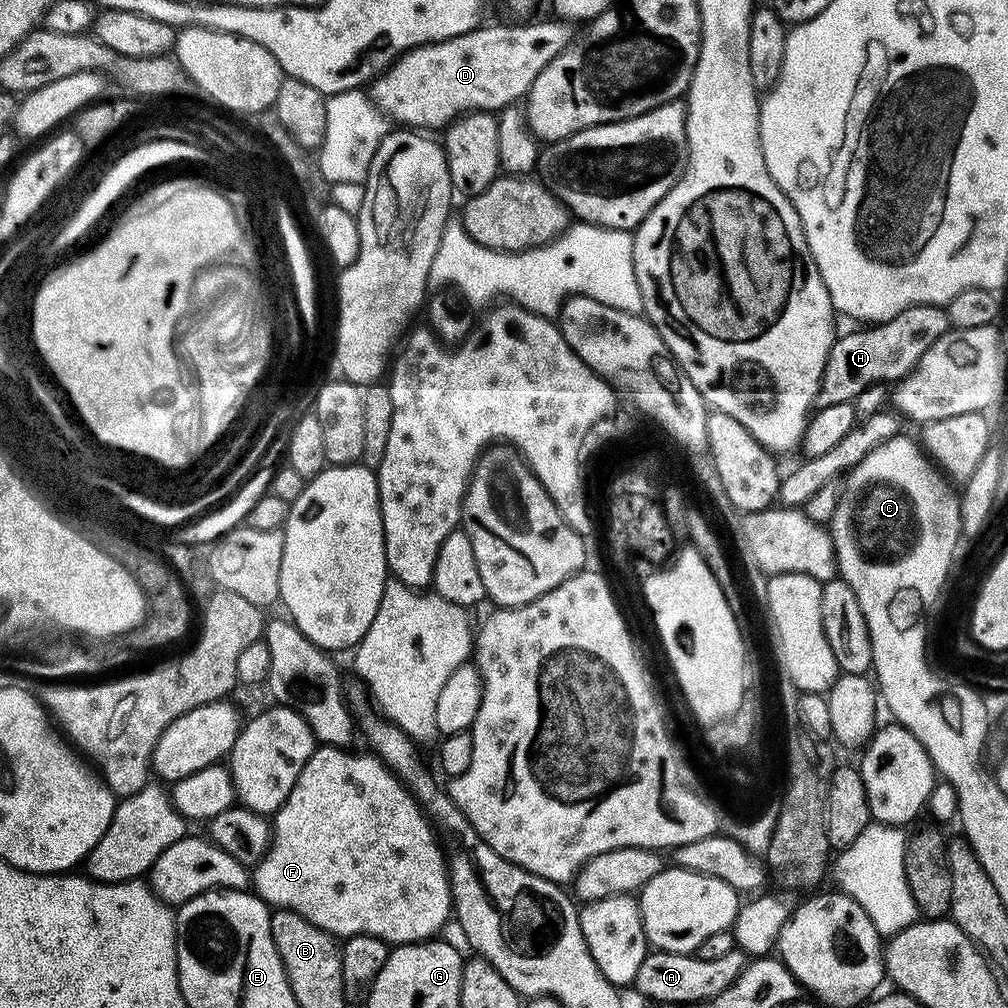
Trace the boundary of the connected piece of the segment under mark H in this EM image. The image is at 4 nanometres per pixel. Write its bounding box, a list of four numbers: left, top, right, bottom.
[815,304,950,408]

